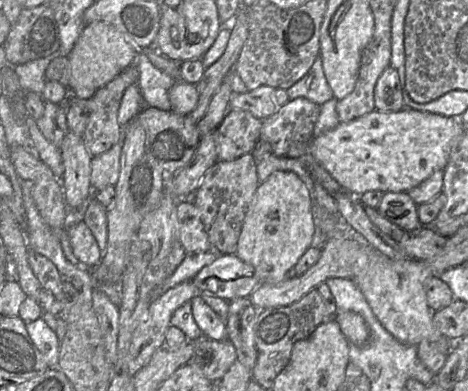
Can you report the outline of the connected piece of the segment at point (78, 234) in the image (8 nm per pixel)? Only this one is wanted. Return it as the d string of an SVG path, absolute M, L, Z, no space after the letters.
M83 221L75 224L69 231L73 253L86 269L92 269L101 262L101 252L89 228Z

